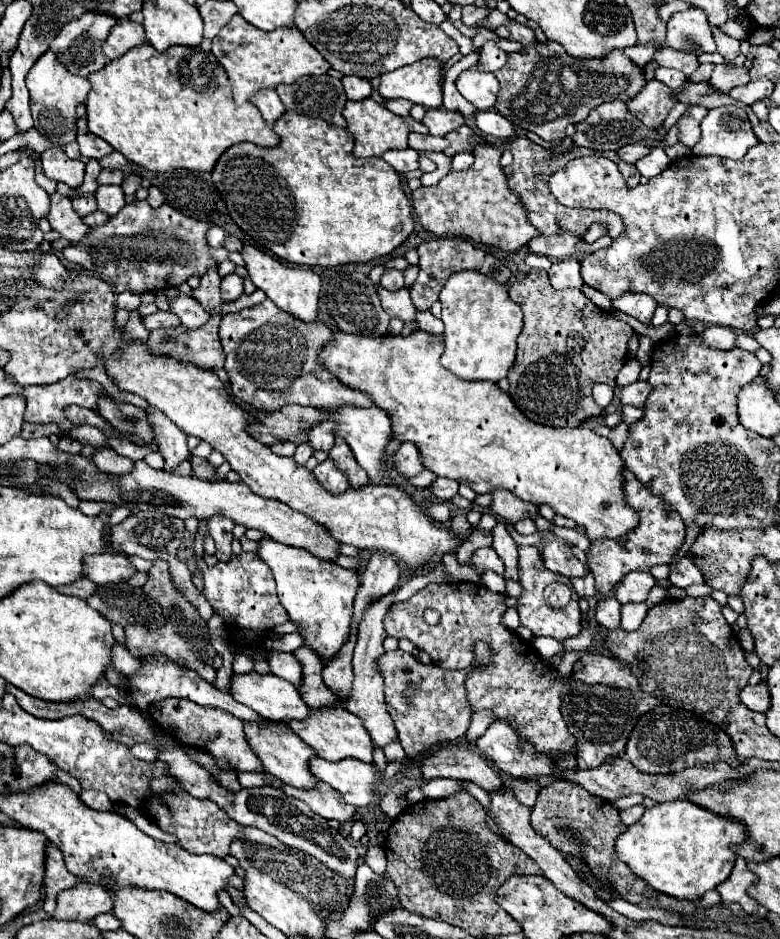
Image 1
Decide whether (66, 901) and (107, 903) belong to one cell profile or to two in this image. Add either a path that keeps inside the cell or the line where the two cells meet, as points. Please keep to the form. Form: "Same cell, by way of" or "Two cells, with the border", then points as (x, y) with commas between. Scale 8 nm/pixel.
Same cell, by way of (101, 907)

